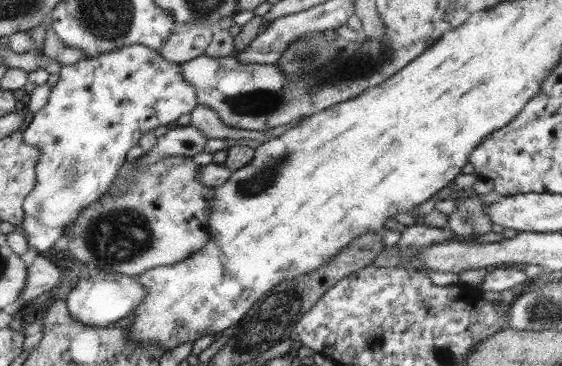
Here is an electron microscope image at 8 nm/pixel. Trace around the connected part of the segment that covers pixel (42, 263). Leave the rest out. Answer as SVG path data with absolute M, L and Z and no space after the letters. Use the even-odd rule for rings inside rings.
M36 255L27 268L26 286L23 287L22 298L19 298L18 305L55 288L61 278L61 270L51 263L46 255Z

